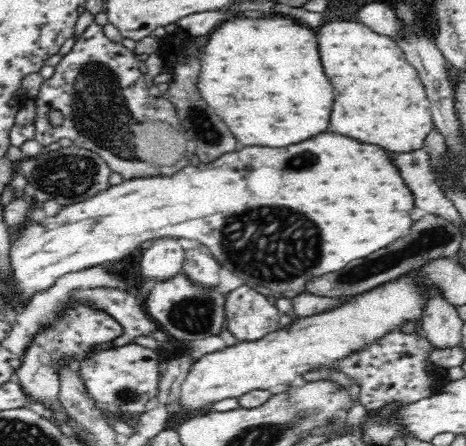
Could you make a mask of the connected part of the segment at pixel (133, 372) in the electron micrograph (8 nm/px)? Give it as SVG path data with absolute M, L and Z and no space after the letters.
M134 342L96 351L83 359L79 368L81 378L92 399L114 414L125 417L144 414L148 410L150 400L154 400L158 394L158 382L160 382L158 354L154 349L142 347Z

